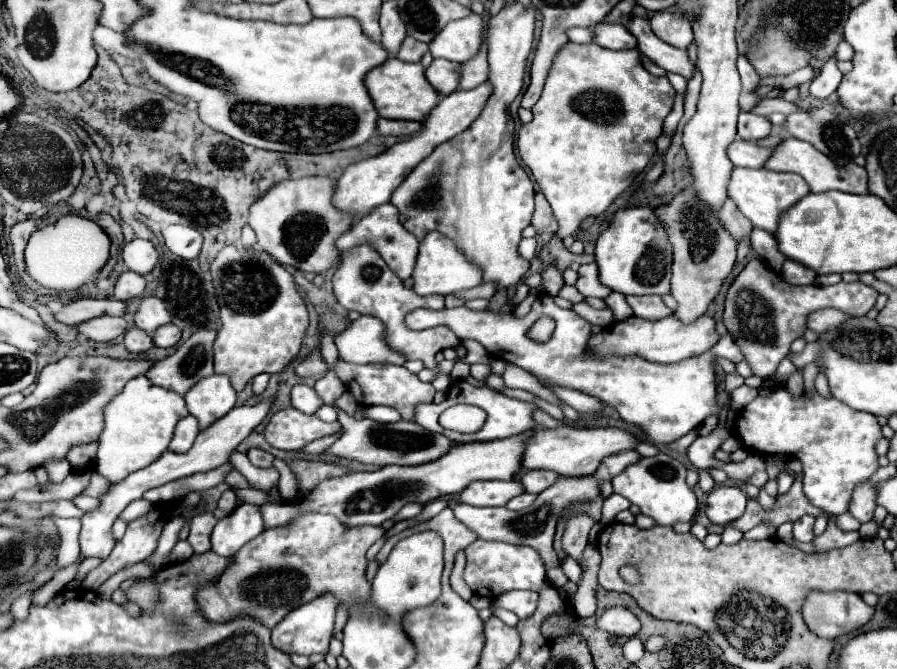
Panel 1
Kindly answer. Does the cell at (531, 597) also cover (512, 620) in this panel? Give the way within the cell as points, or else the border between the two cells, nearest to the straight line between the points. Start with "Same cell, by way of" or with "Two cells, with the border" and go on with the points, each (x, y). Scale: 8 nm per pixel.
Two cells, with the border (490, 604), (492, 604), (495, 608), (504, 608), (505, 610), (514, 612), (520, 619)

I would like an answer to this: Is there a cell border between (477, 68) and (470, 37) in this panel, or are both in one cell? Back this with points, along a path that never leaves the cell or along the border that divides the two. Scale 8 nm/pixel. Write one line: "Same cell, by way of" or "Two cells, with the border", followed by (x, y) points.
Two cells, with the border (462, 65), (477, 56), (485, 44)

